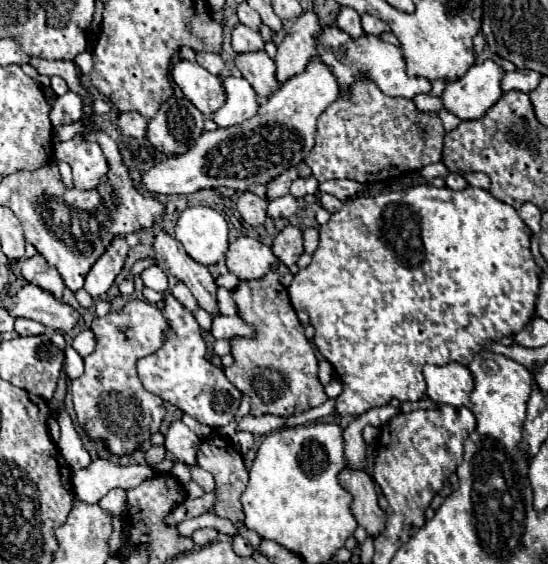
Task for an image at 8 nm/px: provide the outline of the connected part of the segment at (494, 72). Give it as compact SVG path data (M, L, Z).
M490 59L472 65L462 79L446 85L440 97L444 109L460 121L480 119L500 99L502 75L504 71Z

